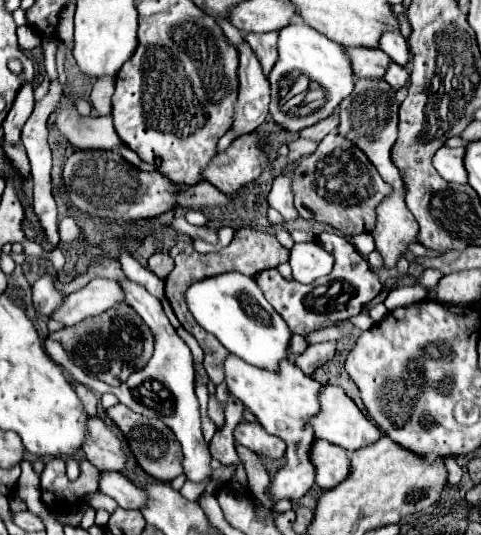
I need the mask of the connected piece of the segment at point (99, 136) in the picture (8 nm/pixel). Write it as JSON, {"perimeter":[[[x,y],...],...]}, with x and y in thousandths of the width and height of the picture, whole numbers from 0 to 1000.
{"perimeter":[[[137,183],[121,194],[116,239],[146,262],[150,273],[170,280],[237,280],[254,273],[254,262],[237,243],[233,217],[170,221]]]}

